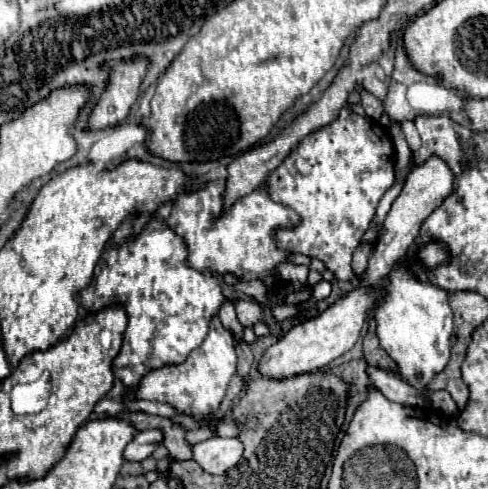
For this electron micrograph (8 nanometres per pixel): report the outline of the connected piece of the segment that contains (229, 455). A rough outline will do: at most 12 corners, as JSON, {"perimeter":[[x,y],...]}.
{"perimeter":[[206,439],[196,459],[220,457],[212,473],[234,467],[244,453],[240,439]]}

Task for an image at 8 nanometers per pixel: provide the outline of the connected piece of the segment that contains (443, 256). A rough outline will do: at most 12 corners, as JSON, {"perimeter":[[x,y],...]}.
{"perimeter":[[440,243],[420,249],[420,259],[428,269],[448,261]]}

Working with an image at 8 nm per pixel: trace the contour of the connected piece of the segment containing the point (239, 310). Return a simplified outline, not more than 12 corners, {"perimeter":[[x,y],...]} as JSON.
{"perimeter":[[240,297],[236,315],[244,327],[262,319],[262,307],[254,299]]}

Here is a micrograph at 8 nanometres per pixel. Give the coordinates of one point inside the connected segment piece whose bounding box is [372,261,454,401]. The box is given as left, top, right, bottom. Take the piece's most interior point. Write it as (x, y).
(415, 328)

